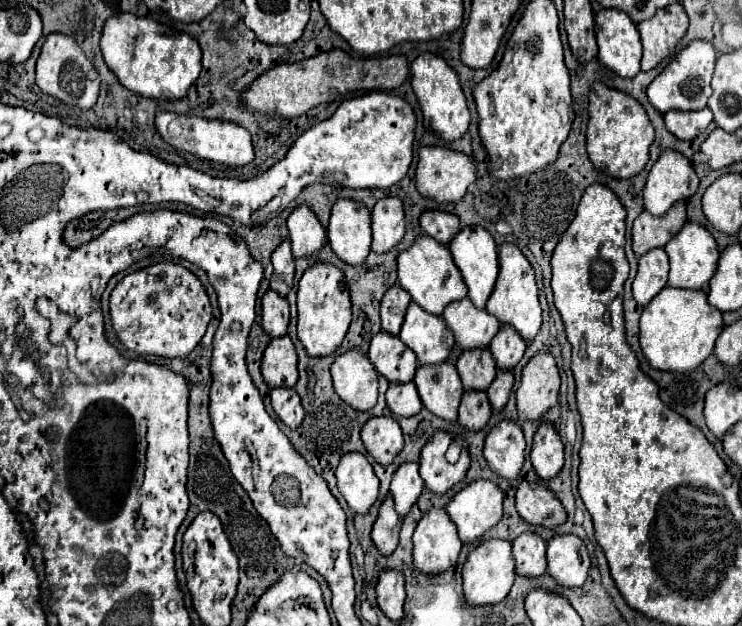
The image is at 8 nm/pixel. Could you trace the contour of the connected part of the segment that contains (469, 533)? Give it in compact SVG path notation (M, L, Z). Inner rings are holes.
M474 480L464 486L446 506L460 540L474 542L502 518L502 490L492 480Z

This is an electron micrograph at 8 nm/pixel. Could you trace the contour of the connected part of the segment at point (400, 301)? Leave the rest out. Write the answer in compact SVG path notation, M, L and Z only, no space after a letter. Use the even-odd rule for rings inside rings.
M394 284L392 288L388 288L388 292L386 292L386 296L382 298L380 304L382 304L382 308L380 308L382 330L386 330L388 334L398 336L400 326L404 322L406 308L410 304L410 294L404 292L398 284Z

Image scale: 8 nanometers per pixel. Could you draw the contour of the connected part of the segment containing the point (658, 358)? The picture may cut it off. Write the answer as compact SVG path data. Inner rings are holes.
M666 286L642 312L640 344L652 368L688 372L690 368L698 368L698 364L702 364L702 360L714 352L714 342L722 328L722 312L708 304L704 290Z

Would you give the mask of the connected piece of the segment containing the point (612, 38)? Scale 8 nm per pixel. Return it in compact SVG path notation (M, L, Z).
M604 8L596 14L596 42L600 64L630 78L640 70L642 44L636 24L626 12Z

